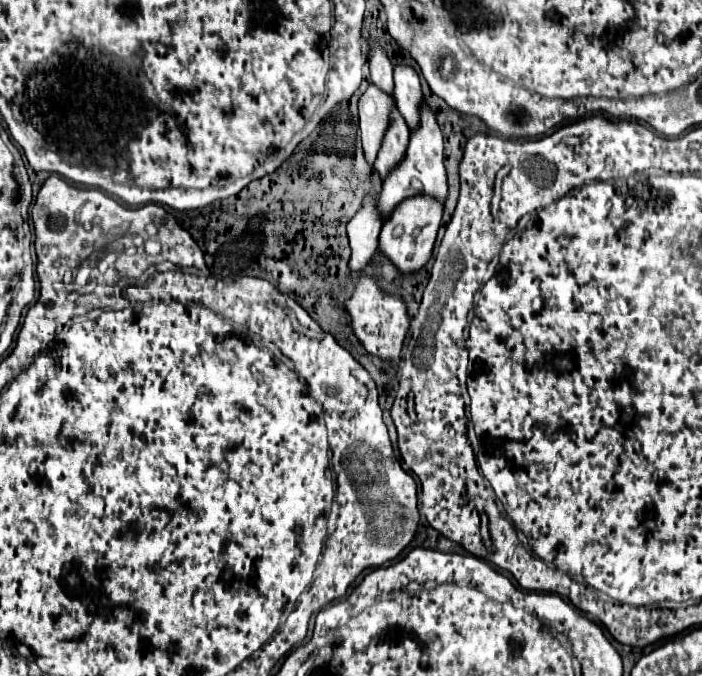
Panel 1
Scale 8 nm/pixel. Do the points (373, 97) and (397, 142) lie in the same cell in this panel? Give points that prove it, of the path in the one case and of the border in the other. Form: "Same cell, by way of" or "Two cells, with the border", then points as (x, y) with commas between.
Two cells, with the border (373, 167), (376, 155), (378, 155), (380, 147), (383, 145), (384, 135), (392, 124), (392, 111), (395, 106)

